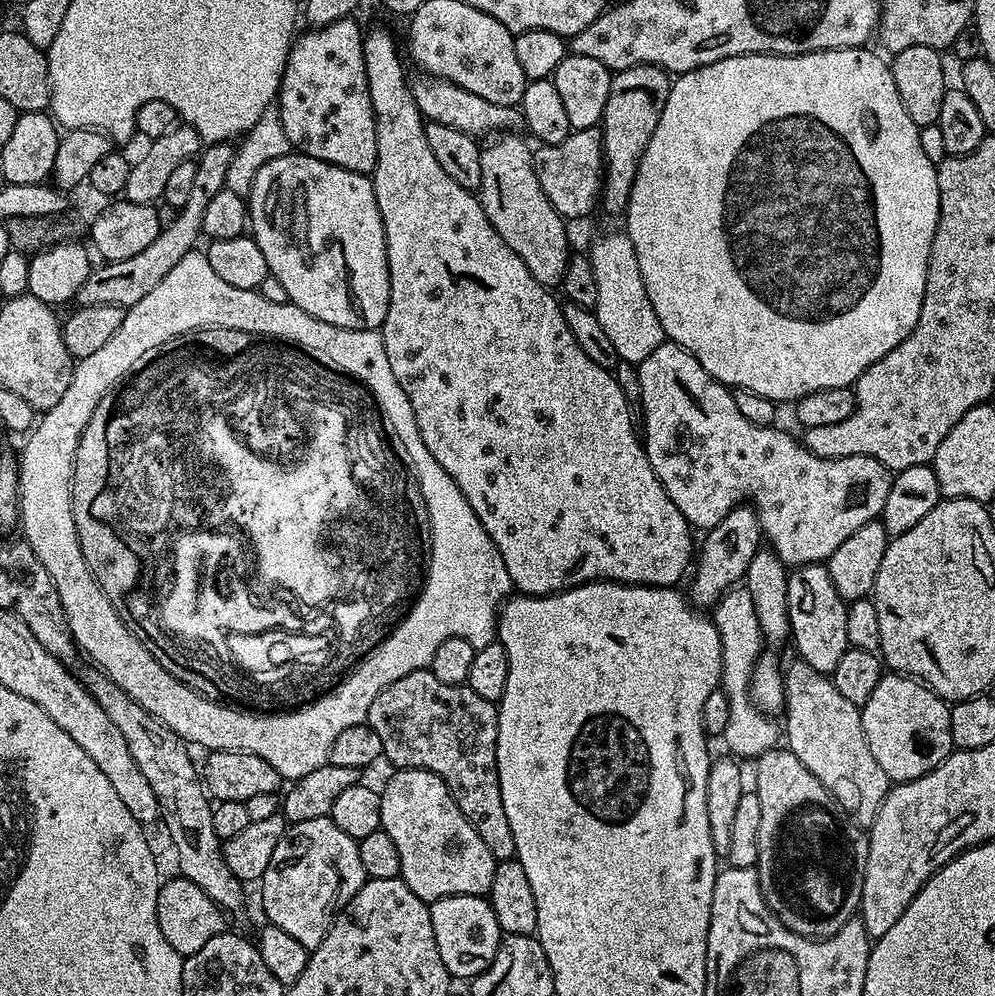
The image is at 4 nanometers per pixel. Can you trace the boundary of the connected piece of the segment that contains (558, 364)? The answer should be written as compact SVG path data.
M372 30L362 36L362 47L364 50L362 80L368 85L368 97L376 123L376 165L371 170L370 179L374 186L374 198L378 198L378 214L382 214L382 226L388 247L388 273L390 274L390 302L382 325L382 335L386 346L386 358L394 370L394 378L398 378L402 390L406 390L406 394L410 398L410 406L414 406L414 418L418 418L418 430L422 430L422 442L426 442L426 450L430 450L430 454L434 454L434 462L438 462L438 466L442 466L442 470L446 470L446 474L450 474L450 478L454 478L454 482L458 482L458 490L462 490L466 502L470 502L474 514L478 514L486 534L490 534L494 546L498 546L498 554L502 554L502 562L506 562L506 570L510 574L513 585L523 595L553 596L556 592L565 592L567 588L577 588L579 584L590 584L593 580L613 580L615 584L651 584L653 588L671 588L679 585L678 582L683 578L684 571L686 571L686 576L694 560L694 544L692 548L694 532L688 519L682 514L682 510L678 510L678 506L674 506L674 502L670 502L670 494L666 494L658 474L654 474L654 470L650 466L650 458L644 453L644 445L638 435L637 425L636 428L632 425L633 409L629 405L626 394L622 394L622 386L618 386L615 375L609 369L598 366L598 362L586 358L582 346L578 346L578 342L574 342L574 334L570 334L570 326L566 326L561 301L556 301L548 293L551 291L545 285L537 282L534 274L530 274L530 270L526 270L526 262L522 262L522 258L518 258L518 254L514 254L514 250L510 250L510 246L506 246L506 242L502 242L498 230L494 230L494 226L486 218L484 207L480 205L479 199L473 193L467 192L462 186L458 186L458 182L454 182L454 178L450 178L450 174L446 174L446 170L442 170L438 158L434 158L434 150L430 150L430 142L426 142L426 130L424 129L426 121L414 102L410 76L409 73L404 73L404 60L400 57L400 50L396 46L395 40L382 30Z

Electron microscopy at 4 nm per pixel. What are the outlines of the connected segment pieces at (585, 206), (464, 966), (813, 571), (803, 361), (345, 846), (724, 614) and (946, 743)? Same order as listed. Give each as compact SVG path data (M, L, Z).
M599 127L577 128L560 144L550 144L535 153L536 173L550 198L550 206L558 210L565 221L580 220L598 208L600 190L604 183L606 153Z
M447 896L428 904L428 913L434 926L434 942L438 942L438 954L449 977L471 978L482 974L494 954L500 948L502 933L498 918L494 918L491 903L482 896Z
M823 563L801 564L793 567L788 573L788 621L792 627L790 633L791 643L796 643L795 655L804 660L814 670L825 674L831 674L834 666L838 666L842 654L846 654L849 648L846 638L846 614L848 613L848 604L834 590L834 582L830 580L830 574Z
M867 47L835 48L829 52L807 52L801 56L770 56L767 54L731 56L689 72L681 72L673 79L670 98L666 98L662 118L658 118L658 126L642 154L634 178L632 193L628 199L626 231L630 242L634 242L634 254L638 254L638 270L642 270L642 286L646 286L646 298L650 298L650 306L654 306L654 314L658 314L658 322L662 322L665 337L671 343L682 346L687 352L694 354L694 358L698 358L698 362L702 362L702 370L706 370L706 374L710 374L718 383L729 389L745 388L754 394L762 394L777 402L783 402L783 400L795 402L801 400L806 394L814 394L818 390L855 385L856 379L874 362L878 362L883 356L890 354L890 350L894 350L894 346L902 343L918 322L922 310L922 298L926 290L928 259L940 217L937 165L922 150L922 144L919 142L920 129L916 127L910 114L906 114L906 106L902 106L902 98L898 98L898 86L894 86L889 61L883 55L875 56L874 53L868 51Z
M328 816L298 822L291 825L278 842L278 846L274 846L274 858L270 858L266 874L258 881L260 904L264 907L263 919L278 926L278 930L286 930L286 934L292 935L309 950L317 948L322 938L326 938L337 914L348 905L350 898L354 898L354 894L358 894L365 879L362 858L358 858L358 843L350 838L350 834L342 834L342 830L338 830L338 826L334 826Z
M743 586L729 588L714 605L714 623L722 642L722 674L720 682L722 691L730 702L730 722L726 722L726 730L722 737L727 751L733 757L761 756L766 750L777 747L782 740L782 728L776 724L769 713L763 712L752 701L752 675L760 653L765 651L762 626L758 626L758 613L754 610L754 598L750 598L750 590Z
M903 674L881 676L878 686L874 686L874 694L870 694L870 698L860 708L860 717L870 754L874 754L874 762L878 762L882 770L886 770L889 781L903 782L922 778L922 774L934 770L954 751L950 730L952 713L949 705L913 677Z

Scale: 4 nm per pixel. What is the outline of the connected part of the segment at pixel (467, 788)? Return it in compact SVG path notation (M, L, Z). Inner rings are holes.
M421 670L406 674L406 678L398 678L398 682L390 682L390 686L386 686L386 690L382 690L378 698L370 702L366 723L372 727L374 734L378 734L382 741L383 759L389 760L393 769L421 768L442 778L458 810L462 810L466 822L470 822L470 826L478 830L478 838L486 842L486 850L494 854L496 861L515 857L514 834L506 818L506 806L502 806L502 786L498 782L498 708L493 701L474 694L474 690L468 687L467 683L438 682L432 671Z

